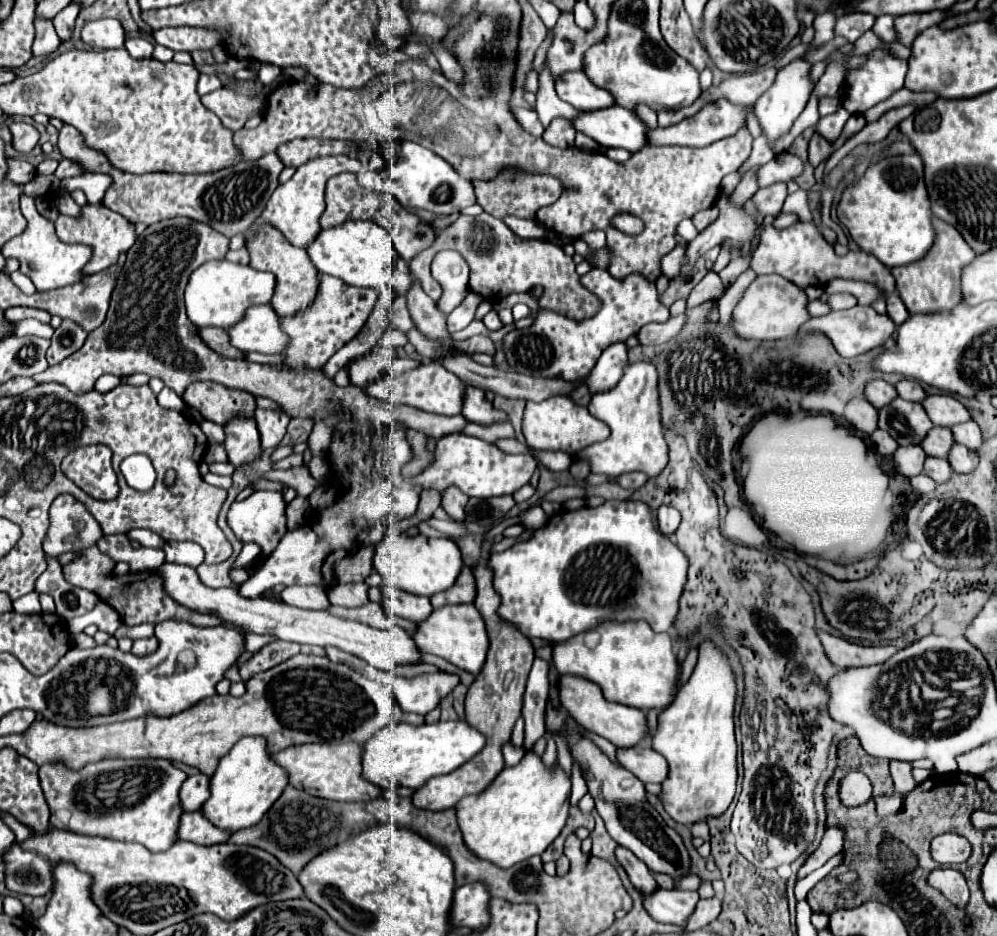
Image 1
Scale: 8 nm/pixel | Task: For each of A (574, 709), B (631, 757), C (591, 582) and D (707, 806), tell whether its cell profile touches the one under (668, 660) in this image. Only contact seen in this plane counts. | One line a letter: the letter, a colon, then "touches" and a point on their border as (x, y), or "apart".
A: touches (602, 691)
B: apart
C: touches (616, 621)
D: touches (673, 699)

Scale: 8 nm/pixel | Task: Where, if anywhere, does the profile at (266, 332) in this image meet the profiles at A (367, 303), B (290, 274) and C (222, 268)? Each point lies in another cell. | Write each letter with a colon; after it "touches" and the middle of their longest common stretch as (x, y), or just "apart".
A: touches (283, 333)
B: touches (274, 311)
C: touches (245, 312)

